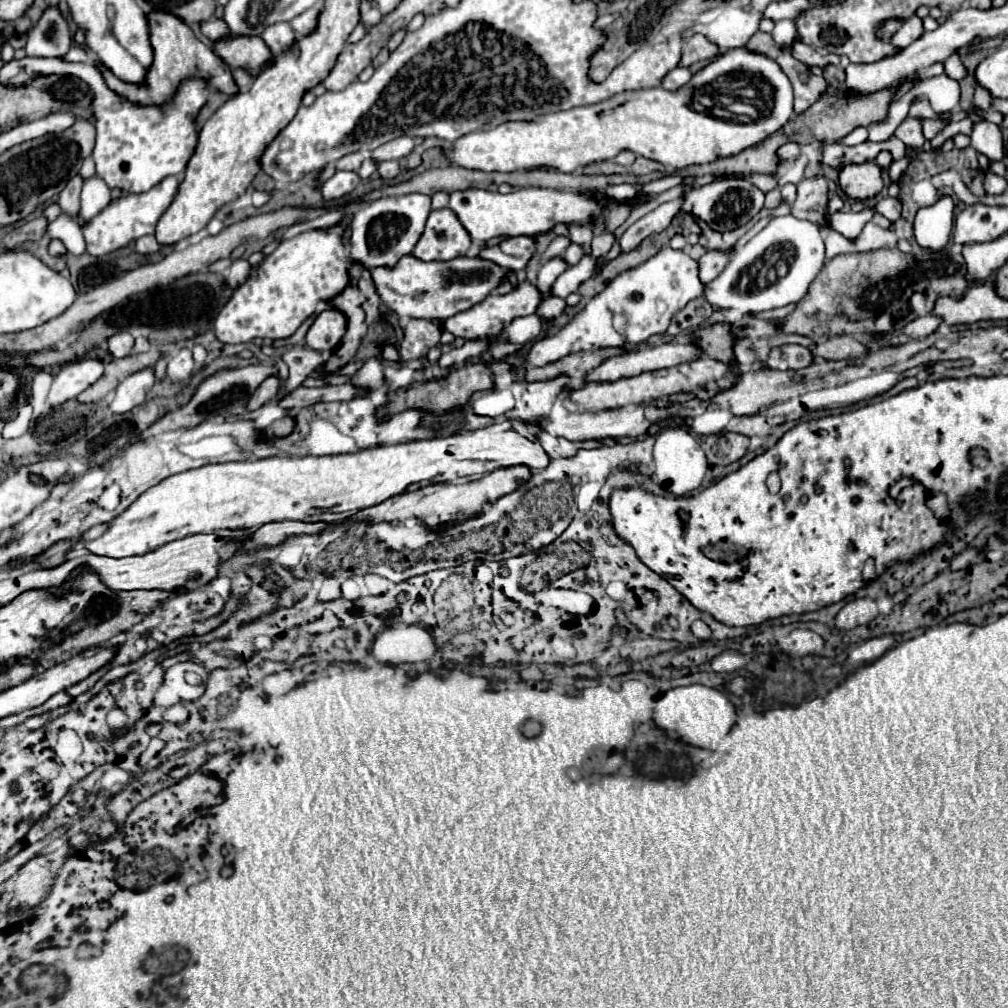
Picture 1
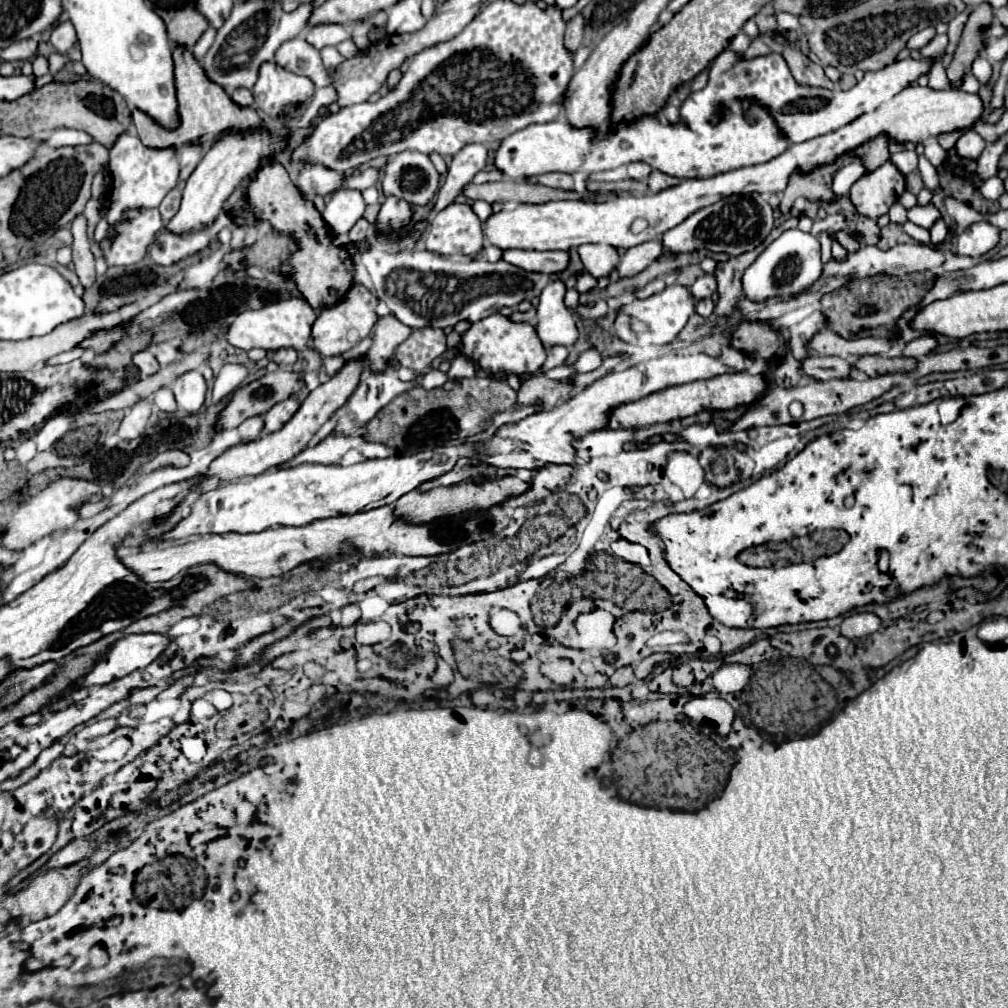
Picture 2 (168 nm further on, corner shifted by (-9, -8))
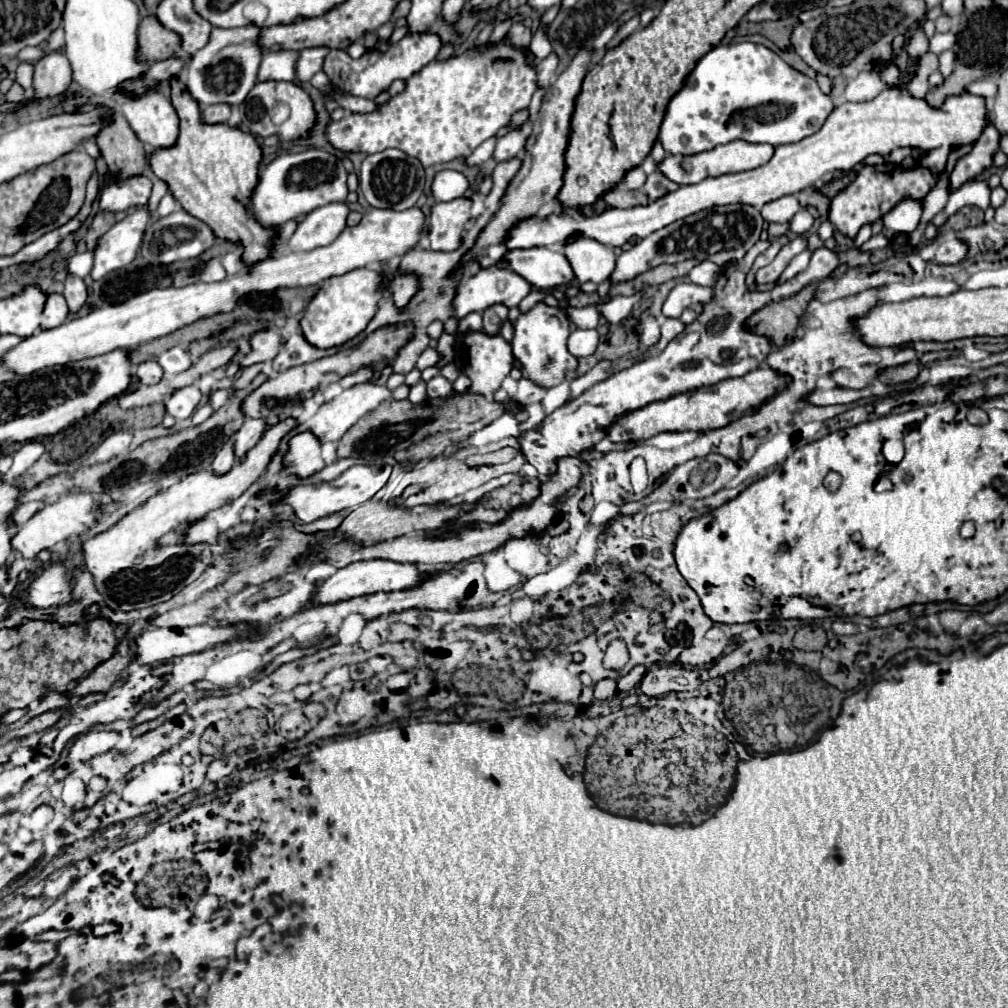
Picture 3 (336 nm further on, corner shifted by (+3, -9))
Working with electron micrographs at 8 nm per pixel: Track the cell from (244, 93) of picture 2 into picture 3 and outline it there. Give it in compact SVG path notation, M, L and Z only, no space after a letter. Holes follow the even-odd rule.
M206 106L200 112L204 124L226 124L230 118L230 106Z

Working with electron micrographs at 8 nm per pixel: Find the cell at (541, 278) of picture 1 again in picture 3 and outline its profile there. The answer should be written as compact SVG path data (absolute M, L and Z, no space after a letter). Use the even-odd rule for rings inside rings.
M538 302L528 314L522 314L514 326L514 358L520 362L526 378L542 388L558 386L564 380L566 372L572 372L578 366L576 356L572 356L566 348L566 340L570 336L568 326L568 314L562 308L550 308L544 302Z

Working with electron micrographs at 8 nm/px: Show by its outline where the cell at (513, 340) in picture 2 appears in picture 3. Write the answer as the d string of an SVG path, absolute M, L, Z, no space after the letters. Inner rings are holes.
M466 332L458 336L456 342L456 366L462 372L466 372L466 376L472 380L468 392L492 396L514 366L512 346L502 336L486 336L484 332Z

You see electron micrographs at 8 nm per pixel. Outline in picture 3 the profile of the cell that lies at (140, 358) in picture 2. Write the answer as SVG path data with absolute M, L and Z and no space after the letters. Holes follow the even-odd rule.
M148 360L148 362L144 362L144 364L140 364L138 366L138 370L136 370L136 376L140 378L140 382L142 384L146 384L146 386L150 386L150 384L156 384L156 382L160 382L162 380L162 368L154 362L154 360Z

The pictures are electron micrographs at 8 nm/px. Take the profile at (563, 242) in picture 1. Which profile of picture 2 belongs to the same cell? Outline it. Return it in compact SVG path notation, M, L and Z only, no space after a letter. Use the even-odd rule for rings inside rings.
M360 219L350 231L348 241L356 245L356 281L388 305L392 315L412 329L454 327L460 321L480 321L502 307L516 307L524 299L534 299L548 285L550 275L528 273L506 261L462 261L460 257L436 257L428 251L394 251L386 239L370 239L370 225Z

